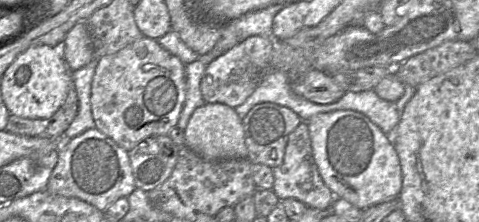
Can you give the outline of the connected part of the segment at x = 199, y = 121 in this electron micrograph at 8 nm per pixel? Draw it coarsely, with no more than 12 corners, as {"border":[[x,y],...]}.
{"border":[[205,103],[184,129],[185,146],[205,160],[247,158],[242,119]]}

